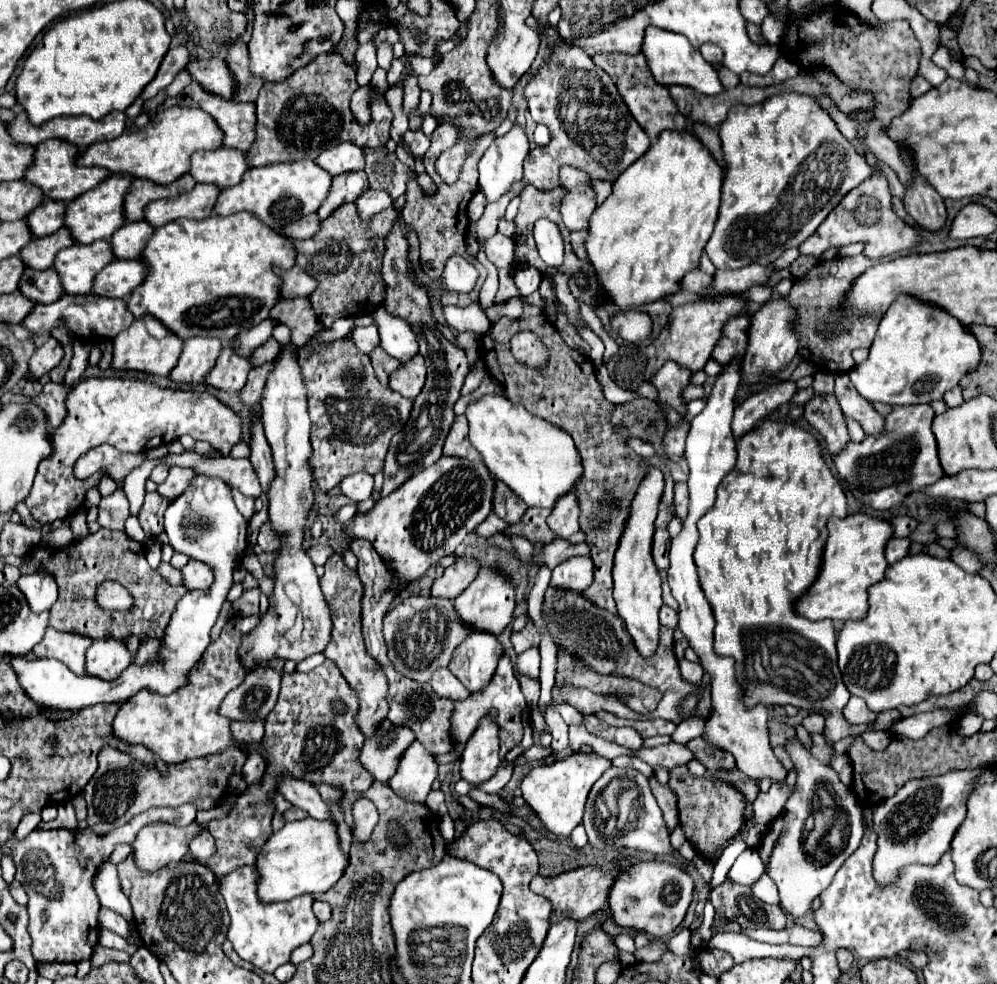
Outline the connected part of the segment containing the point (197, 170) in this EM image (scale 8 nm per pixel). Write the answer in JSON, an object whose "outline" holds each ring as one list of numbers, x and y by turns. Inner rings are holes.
{"outline":[[218,148,214,152,194,152,190,158,188,174,196,178,196,182,216,184,220,190,236,186,244,172,246,156,244,152,232,148]]}

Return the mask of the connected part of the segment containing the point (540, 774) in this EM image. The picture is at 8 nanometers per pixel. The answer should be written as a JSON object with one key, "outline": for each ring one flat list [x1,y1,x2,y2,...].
{"outline":[[572,754,562,758,560,762,554,762,544,768,532,768,530,774,522,780,522,798,524,802,534,810,534,814,540,818,544,830,556,834,556,836,570,836,570,832,582,822,584,804,588,798,588,792,592,784,610,768,610,760,592,754]]}

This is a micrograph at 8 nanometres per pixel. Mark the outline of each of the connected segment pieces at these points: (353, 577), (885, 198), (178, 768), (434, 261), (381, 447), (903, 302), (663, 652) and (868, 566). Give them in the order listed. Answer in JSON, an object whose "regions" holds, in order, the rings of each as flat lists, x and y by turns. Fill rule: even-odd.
{"regions":[[[334,554,328,558,328,562,324,564,326,574,320,578,320,586,322,592,326,594,330,612,332,612,332,642,326,646,324,654,326,658,330,658,342,672,342,676,346,678,346,682,350,684,350,688,356,692,358,696,358,728,362,728,364,738,374,736,374,732,378,730,378,724,382,724,382,720,386,720,388,714,388,704,386,704,386,692,388,692,388,680,384,676,384,672,380,672,374,664,374,660,368,656,360,628,362,628,362,616,360,616,360,600,362,600,362,582,358,580,358,574,354,570,348,570,348,566,344,564,342,556]],[[869,151,865,157,868,164,875,169,874,176,870,180,864,180,858,188,850,190,842,198,838,208,834,208,834,212,830,212,830,216,822,222,822,228,818,228,814,232,814,236,810,236,798,248,800,254,820,258,832,246,840,248,840,246,848,246,854,242,862,242,864,244,862,254,866,258,878,260,878,258,886,258,886,256,898,254,902,250,908,250,918,242,916,230,910,228,908,224,904,224,904,220,900,220,892,210,892,194,888,190,888,178,882,172,882,168,877,165,876,156]],[[106,746,98,754,98,770,92,776,92,780,84,788,84,798,88,802,88,824,92,832,106,834,122,824,126,824,136,814,148,810,148,808,176,808,186,802,194,802,198,808,212,808,218,798,224,796,226,778,232,772,240,772,244,758,236,756,238,750,228,748,228,752,218,752,214,756,204,756,200,760,188,760,182,764,170,764,168,776,160,776,160,772,148,770,138,760,130,758,128,754]],[[442,124,436,128,434,136,432,136,432,144,428,148,428,152,424,154,424,166,426,166,426,172,430,174,430,178,434,180,436,184,436,192,434,194,424,194,422,188,418,186,418,180,416,176,412,176,408,182,406,182,406,206,402,210,402,218,406,224,414,226,418,236,420,236,420,258,422,258,422,266,424,266,424,272,426,274,442,274,442,264,448,260,448,258,454,256,454,254,460,254,468,262,476,266,476,261,468,255,466,252,466,220,468,220,468,214,466,214,466,208,468,208,468,202,472,200,472,196,476,194,476,186,478,186,478,162,484,150,488,148,488,144,496,138,496,134,492,132,490,136,482,136,482,140,476,140,470,148,468,148,468,158,464,160,462,164,462,170,460,170,460,178,454,182,454,184,444,184,440,180,440,176,436,174,436,160,438,156,450,148,454,142,460,140,458,136,458,128,452,128,450,124]],[[348,338,322,344,314,352,300,348,298,360,308,390,308,412,312,420,310,464,316,484,324,492,330,492,342,478,354,472,368,472,370,476,382,472,390,440,404,428,412,402,380,384,370,356,362,354]],[[898,296,878,326,870,354,848,376,868,402,884,402,890,406,926,404,940,400,978,362,980,346,976,338,954,316,948,316,932,304,922,304,912,296]],[[548,588,546,592,546,600,542,606,542,616,548,622,550,634,554,638,554,642,558,646,568,648,574,656,582,658,592,670,600,672,600,674,620,674,620,676,630,676,640,680,646,686,658,688,664,698,658,704,658,708,648,714,662,718,662,720,670,720,674,724,680,724,684,718,706,718,710,714,711,708,711,691,709,686,700,688,700,702,696,706,696,712,692,716,680,714,680,702,694,694,698,688,696,684,692,686,690,682,684,682,680,676,680,668,678,668,678,660,672,652,672,630,670,628,662,628,662,636,660,636,660,646,654,658,642,658,630,638,630,634,626,632,624,622,616,616,610,614,598,606,594,606,592,602,584,600,580,594,576,592,566,592,566,590,554,590]],[[852,514,846,518,832,516,826,528,828,540,824,544,818,578,808,592,794,602,794,612,808,620,862,620,868,612,866,588,878,584,888,566,884,546,892,538,892,526,886,520,872,518,868,514]]]}

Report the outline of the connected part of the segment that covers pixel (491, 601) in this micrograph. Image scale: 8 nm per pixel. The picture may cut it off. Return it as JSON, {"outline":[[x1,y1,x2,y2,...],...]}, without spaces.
{"outline":[[480,568,476,580,454,600,454,608,458,612,458,620,464,620,464,624,470,624,472,630,490,632,498,636,512,620,514,612,514,586,512,580,504,574,496,572,494,568]]}

